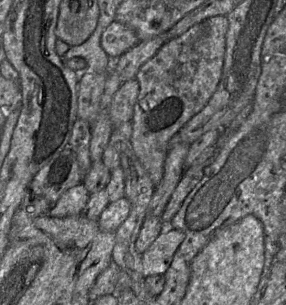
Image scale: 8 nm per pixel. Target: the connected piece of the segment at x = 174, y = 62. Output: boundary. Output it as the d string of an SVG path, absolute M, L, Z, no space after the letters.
M215 16L167 40L138 70L139 93L132 119L132 148L156 187L162 180L171 139L215 92L222 75L228 31L227 16Z

